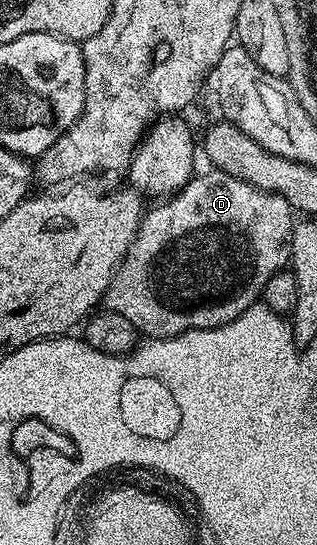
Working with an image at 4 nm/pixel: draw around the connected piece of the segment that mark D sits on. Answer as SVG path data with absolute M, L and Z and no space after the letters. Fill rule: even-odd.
M216 168L209 172L199 172L183 189L155 204L155 209L145 210L126 258L106 291L105 308L130 319L147 338L175 337L189 329L211 329L236 319L265 294L268 279L285 270L290 260L290 232L296 217L288 202Z

